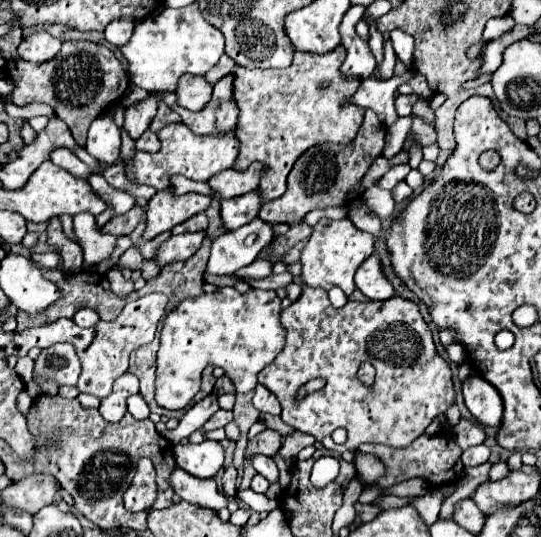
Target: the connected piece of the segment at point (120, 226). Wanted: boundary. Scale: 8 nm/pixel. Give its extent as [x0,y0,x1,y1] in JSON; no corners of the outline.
[101,205,145,237]

